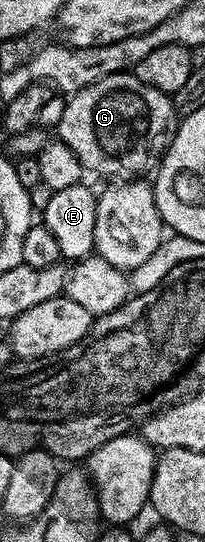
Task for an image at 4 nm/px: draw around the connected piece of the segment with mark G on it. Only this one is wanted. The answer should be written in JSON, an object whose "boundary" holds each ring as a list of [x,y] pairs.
{"boundary":[[[133,71],[117,72],[84,86],[67,99],[64,118],[60,118],[56,135],[61,143],[70,147],[72,154],[76,154],[87,173],[95,172],[98,176],[110,176],[106,178],[121,182],[145,177],[145,172],[153,173],[157,169],[179,123],[180,113],[167,93],[156,90],[156,86],[140,82],[140,78],[136,78]]]}

